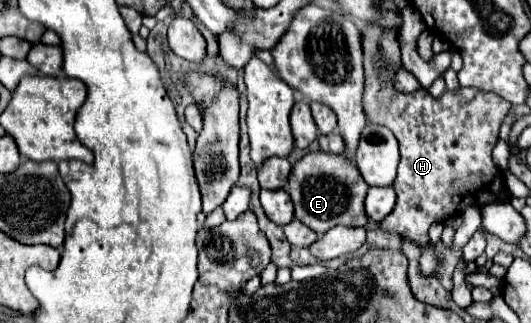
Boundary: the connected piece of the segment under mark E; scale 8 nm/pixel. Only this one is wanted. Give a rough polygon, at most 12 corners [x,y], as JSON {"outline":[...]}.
{"outline":[[308,153],[290,173],[296,217],[364,227],[368,185],[344,157]]}

